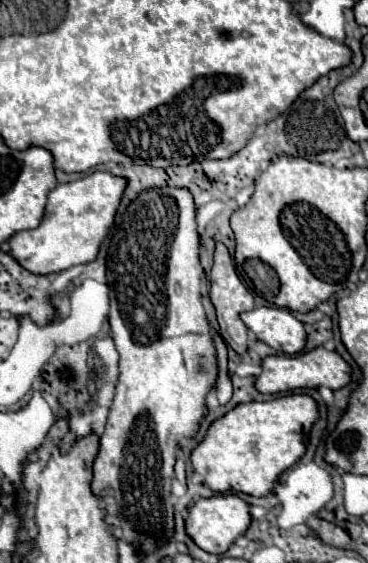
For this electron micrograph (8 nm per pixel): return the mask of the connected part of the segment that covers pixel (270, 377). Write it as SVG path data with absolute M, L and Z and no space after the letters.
M319 346L297 356L267 356L261 362L261 374L255 378L255 388L263 394L279 394L295 388L317 388L317 386L337 390L347 386L349 382L351 382L351 366L337 352L329 352L323 346Z

